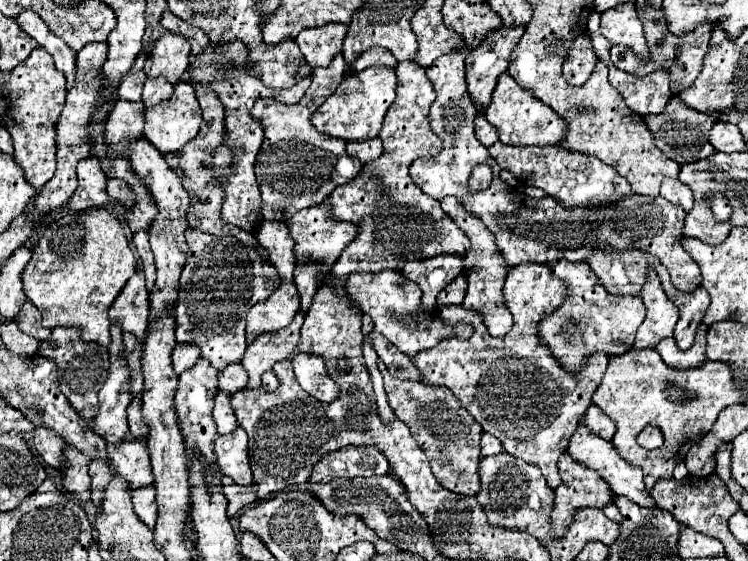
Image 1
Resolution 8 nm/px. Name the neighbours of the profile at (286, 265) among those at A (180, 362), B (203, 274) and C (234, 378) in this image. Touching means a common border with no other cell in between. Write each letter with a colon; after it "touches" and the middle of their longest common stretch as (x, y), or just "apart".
A: apart
B: touches (277, 270)
C: apart

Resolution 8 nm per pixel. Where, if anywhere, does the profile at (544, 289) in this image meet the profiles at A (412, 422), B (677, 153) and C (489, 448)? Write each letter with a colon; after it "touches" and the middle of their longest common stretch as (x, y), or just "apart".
A: touches (457, 399)
B: apart
C: touches (495, 437)

